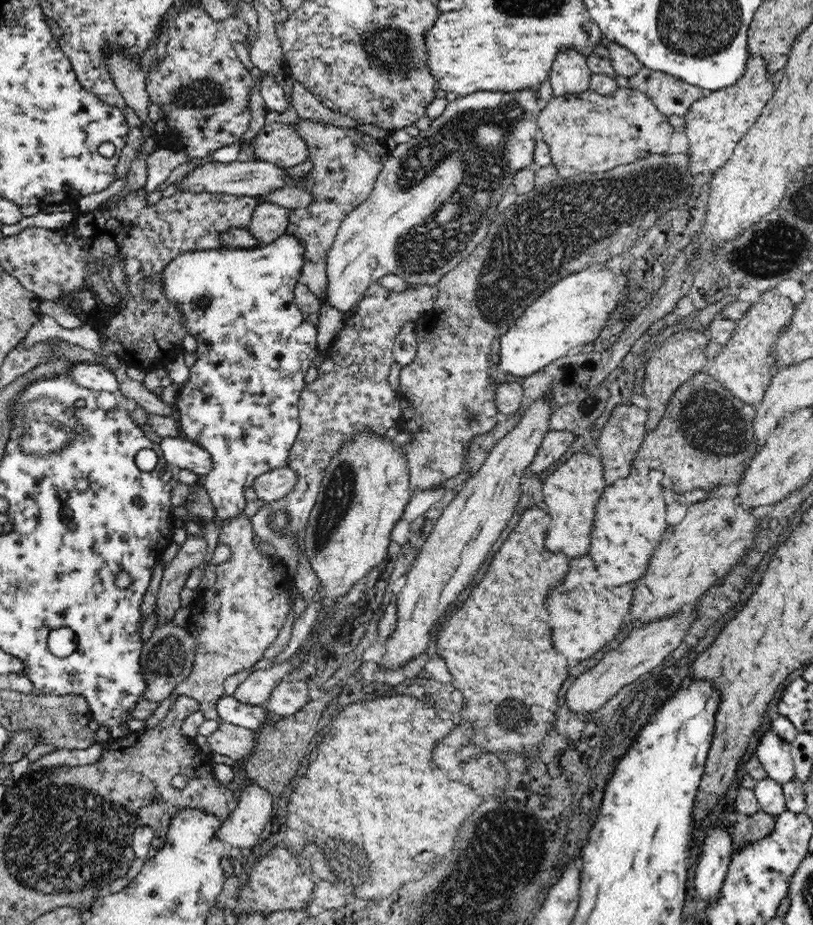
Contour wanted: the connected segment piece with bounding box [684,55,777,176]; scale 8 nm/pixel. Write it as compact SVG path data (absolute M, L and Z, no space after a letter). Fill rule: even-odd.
M751 55L745 74L734 87L707 92L700 101L694 102L688 108L684 119L686 135L690 141L690 152L686 152L686 155L688 155L688 169L692 176L711 172L713 168L718 169L732 156L738 140L752 129L762 114L762 108L775 94L777 84L772 82L770 75L764 57Z

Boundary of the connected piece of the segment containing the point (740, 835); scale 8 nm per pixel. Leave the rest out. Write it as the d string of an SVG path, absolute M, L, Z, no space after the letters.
M762 810L752 814L752 816L740 817L740 820L730 826L734 851L738 851L738 848L742 848L746 844L752 844L766 838L774 830L775 820L776 816L770 816Z

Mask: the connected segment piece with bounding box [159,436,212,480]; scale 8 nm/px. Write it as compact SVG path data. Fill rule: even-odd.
M162 438L159 443L166 460L178 469L188 469L196 473L200 480L210 474L212 459L210 453L190 439Z

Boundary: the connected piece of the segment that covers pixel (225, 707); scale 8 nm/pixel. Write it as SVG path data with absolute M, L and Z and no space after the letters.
M222 694L222 698L218 698L216 709L218 709L218 716L224 722L243 726L255 732L262 724L266 724L266 720L269 720L271 716L263 705L244 704L238 701L235 696L230 697L225 694Z

